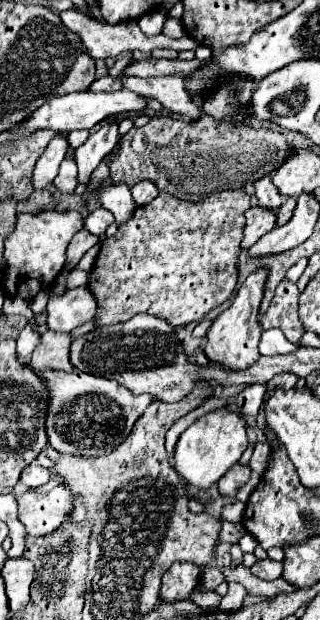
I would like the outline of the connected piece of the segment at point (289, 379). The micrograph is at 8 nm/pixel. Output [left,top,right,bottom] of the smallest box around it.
[263,373,297,403]

